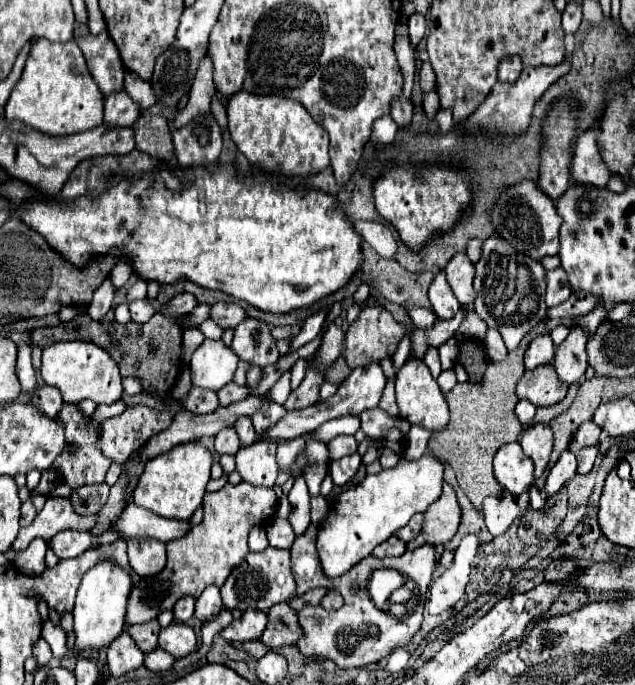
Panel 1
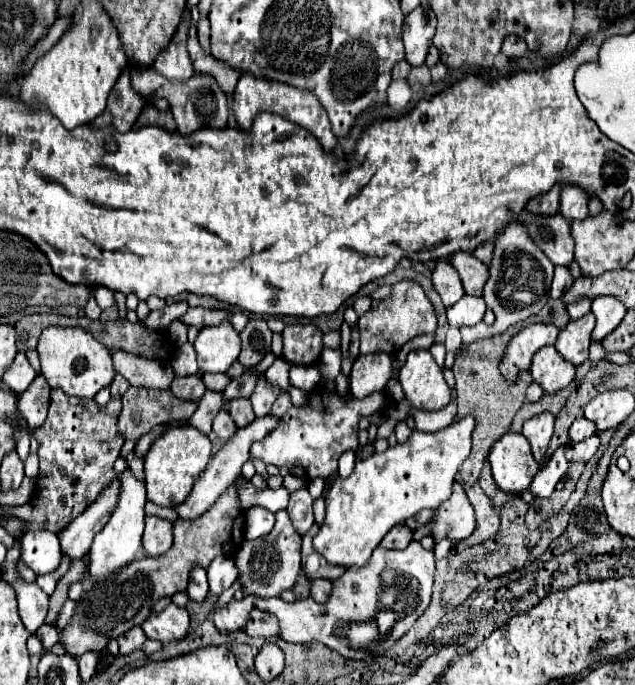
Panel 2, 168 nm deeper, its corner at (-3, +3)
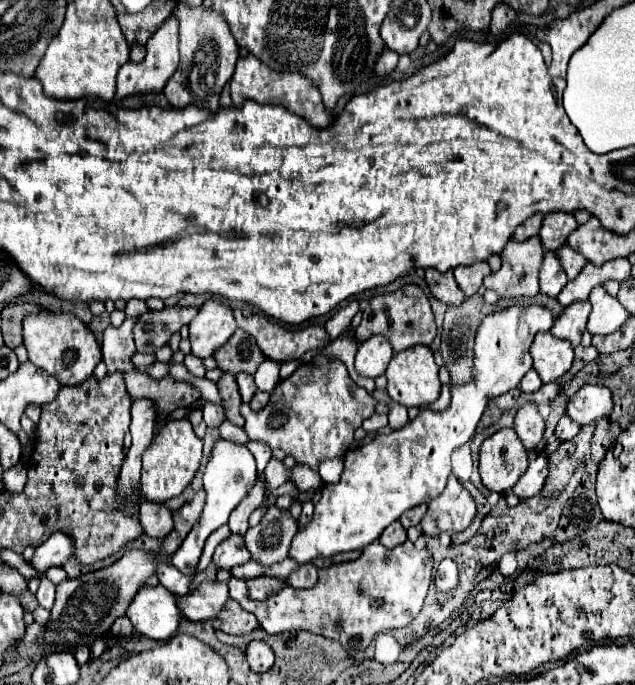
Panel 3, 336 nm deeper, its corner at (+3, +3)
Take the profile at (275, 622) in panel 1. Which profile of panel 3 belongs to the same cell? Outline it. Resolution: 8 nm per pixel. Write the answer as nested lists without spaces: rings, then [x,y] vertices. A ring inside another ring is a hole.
[[[229,599],[227,607],[223,607],[223,611],[219,613],[217,625],[223,633],[229,633],[229,635],[245,635],[245,633],[251,633],[253,629],[259,627],[257,617],[253,613],[245,611],[233,599]]]

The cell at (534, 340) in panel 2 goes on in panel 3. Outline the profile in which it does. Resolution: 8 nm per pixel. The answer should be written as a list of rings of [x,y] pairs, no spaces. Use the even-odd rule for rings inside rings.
[[[529,305],[529,307],[507,307],[507,309],[497,309],[493,313],[487,313],[475,335],[475,345],[473,345],[473,379],[457,385],[451,381],[451,375],[445,371],[441,373],[441,383],[445,383],[451,391],[451,403],[445,411],[431,411],[431,409],[421,409],[415,419],[411,419],[405,427],[391,431],[389,435],[377,435],[375,441],[349,451],[345,455],[345,469],[343,477],[335,485],[323,485],[321,489],[321,501],[315,505],[313,519],[295,535],[291,541],[291,551],[289,559],[297,563],[309,563],[317,555],[331,557],[343,551],[353,551],[353,549],[363,549],[369,543],[373,543],[385,527],[389,527],[393,521],[397,521],[405,511],[409,511],[415,505],[429,503],[437,495],[443,493],[447,485],[447,477],[451,473],[451,453],[455,447],[465,445],[471,441],[475,435],[475,427],[489,405],[491,399],[515,389],[523,375],[533,367],[533,359],[529,355],[529,347],[539,331],[549,331],[553,325],[553,315],[549,309],[541,305]]]

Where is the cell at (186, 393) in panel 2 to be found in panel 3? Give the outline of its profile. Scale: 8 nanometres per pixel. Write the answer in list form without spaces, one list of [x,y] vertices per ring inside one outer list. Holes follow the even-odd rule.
[[[155,361],[155,363],[151,363],[151,365],[147,367],[145,373],[151,375],[151,377],[155,377],[155,379],[163,379],[165,375],[169,375],[169,367],[167,367],[165,363],[161,363],[161,361]]]

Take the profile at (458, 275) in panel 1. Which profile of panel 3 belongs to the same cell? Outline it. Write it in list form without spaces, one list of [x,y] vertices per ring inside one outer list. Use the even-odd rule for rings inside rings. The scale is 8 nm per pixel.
[[[483,261],[483,263],[473,263],[471,267],[455,267],[453,273],[455,273],[455,279],[457,279],[459,287],[463,289],[465,297],[471,297],[477,293],[477,289],[483,283],[483,277],[487,277],[491,273],[491,269]]]

